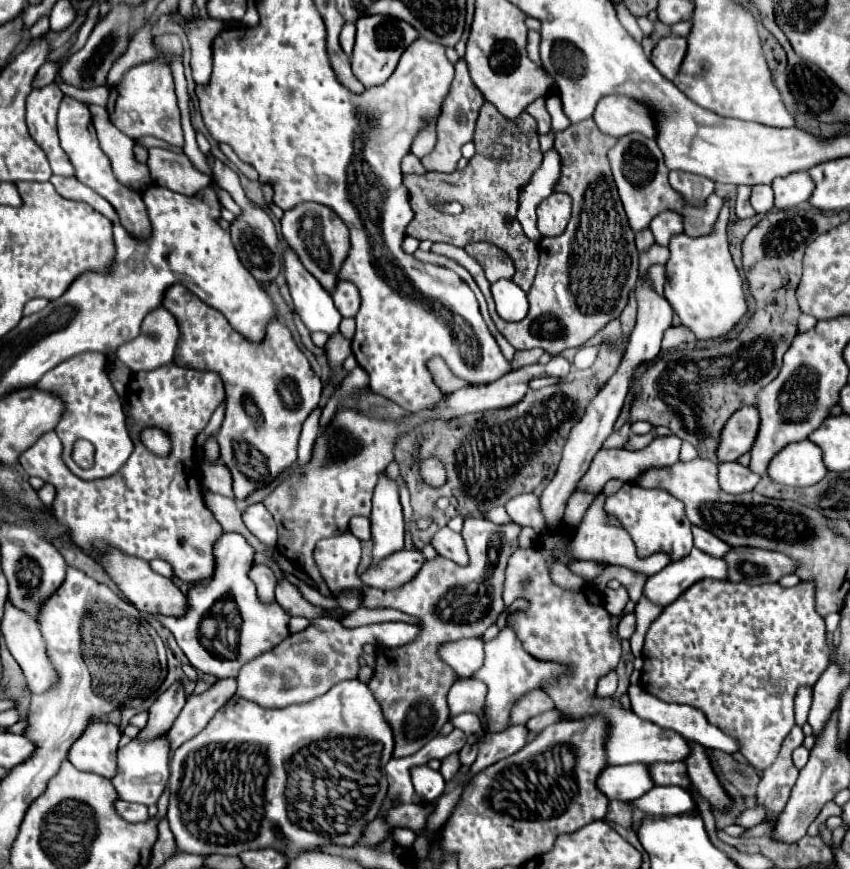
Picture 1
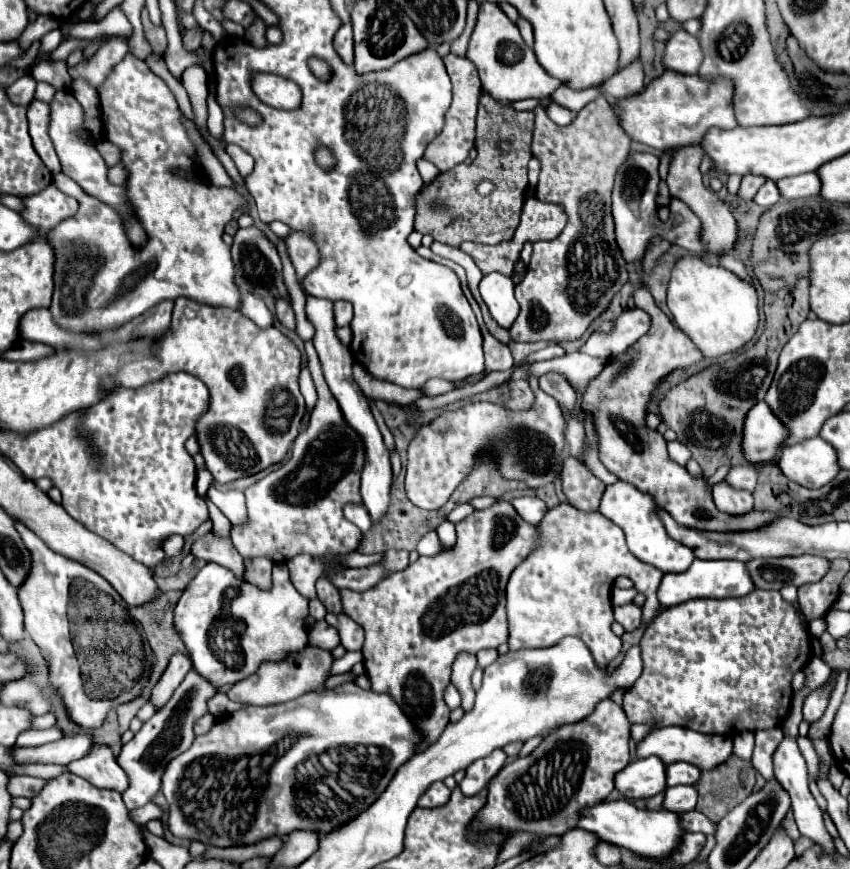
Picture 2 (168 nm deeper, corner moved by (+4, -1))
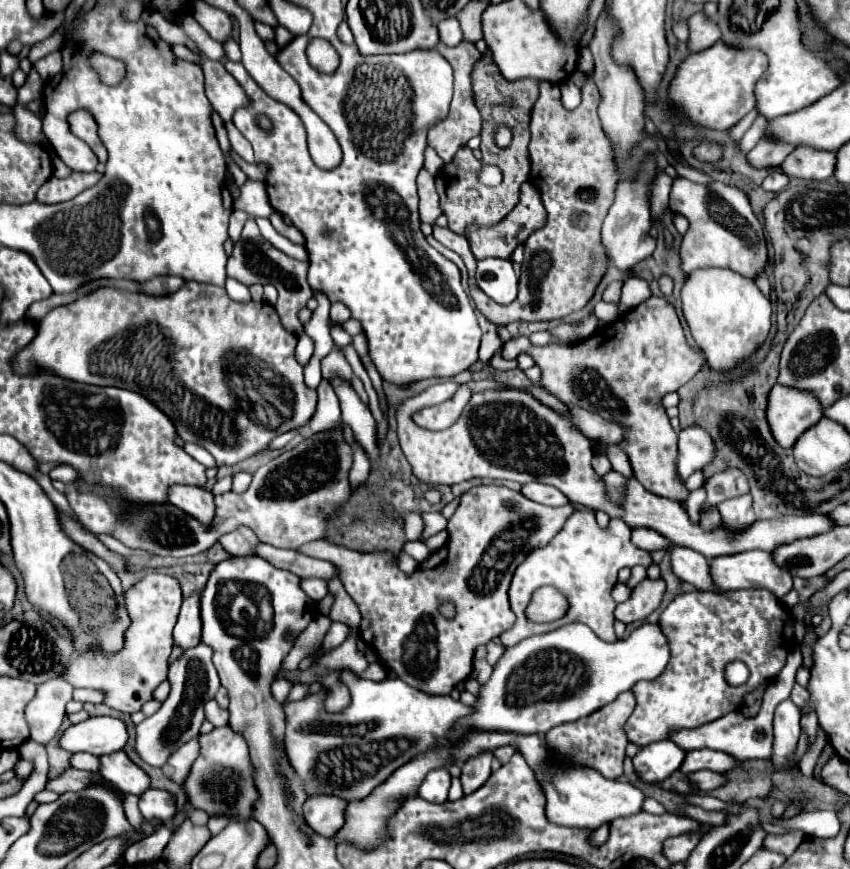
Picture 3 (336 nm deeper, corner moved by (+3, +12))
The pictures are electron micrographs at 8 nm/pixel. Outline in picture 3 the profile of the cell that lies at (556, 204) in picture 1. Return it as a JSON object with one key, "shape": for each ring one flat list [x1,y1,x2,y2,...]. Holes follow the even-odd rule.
{"shape":[[522,183,520,187,520,201,514,207,514,211,510,211,500,223,492,225,492,227,478,227,478,225,468,225,466,227,466,239,470,241,472,253,476,259,486,259,486,257,502,257,508,259,512,255,512,251,522,245,536,229,542,229,546,223,546,211,544,205,540,201,540,193,532,183]]}

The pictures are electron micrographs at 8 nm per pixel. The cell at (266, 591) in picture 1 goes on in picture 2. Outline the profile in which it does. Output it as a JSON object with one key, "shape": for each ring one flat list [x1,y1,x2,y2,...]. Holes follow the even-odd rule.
{"shape":[[209,532,193,544,191,552,205,562,211,560,229,568,239,580,245,580,245,560,241,558,241,554,237,554,237,550,233,550,231,540,217,538,213,532]]}

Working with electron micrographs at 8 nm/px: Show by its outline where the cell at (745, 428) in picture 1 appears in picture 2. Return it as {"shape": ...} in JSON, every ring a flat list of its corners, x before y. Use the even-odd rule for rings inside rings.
{"shape":[[757,402,743,424,741,450,749,462,767,462,775,458,777,446,787,438,785,426,773,418,765,402]]}

